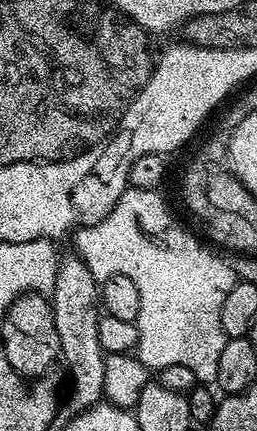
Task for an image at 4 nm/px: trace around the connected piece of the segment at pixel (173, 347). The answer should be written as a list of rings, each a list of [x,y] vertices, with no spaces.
[[[127,189],[105,220],[92,226],[80,226],[74,231],[73,239],[79,249],[76,251],[78,257],[87,263],[89,272],[93,272],[96,280],[120,274],[129,276],[129,280],[137,284],[137,292],[141,295],[137,357],[148,371],[163,370],[166,366],[184,366],[193,377],[211,384],[217,376],[217,360],[221,360],[221,348],[225,348],[228,340],[221,328],[221,304],[225,304],[225,296],[229,296],[237,279],[230,261],[214,254],[210,245],[202,246],[171,215],[161,195],[159,190]]]

